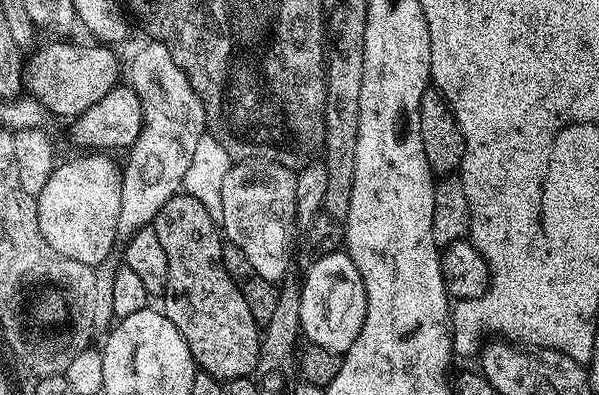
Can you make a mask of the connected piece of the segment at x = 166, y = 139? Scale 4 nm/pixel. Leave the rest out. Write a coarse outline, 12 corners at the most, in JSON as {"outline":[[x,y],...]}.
{"outline":[[164,44],[131,60],[143,130],[122,169],[120,237],[183,188],[207,115]]}

